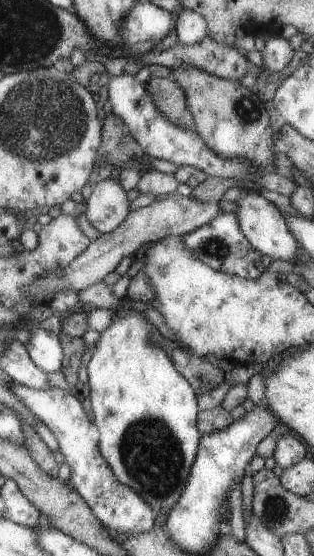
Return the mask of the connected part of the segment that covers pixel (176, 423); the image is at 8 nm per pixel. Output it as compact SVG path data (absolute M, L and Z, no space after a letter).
M127 295L122 297L123 300L118 306L109 309L112 313L112 322L103 330L99 332L97 341L94 343L92 356L90 357L87 365L88 386L90 389L90 407L93 413L93 423L95 423L98 431L98 450L103 456L103 459L109 464L112 469L113 475L117 478L119 483L126 485L130 490L136 491L137 495L155 511L167 511L175 505L177 498L181 495L183 488L186 484L186 479L195 459L197 453L198 441L200 440L201 433L199 433L196 426L196 415L198 414L198 407L196 404L196 395L193 388L187 383L187 380L175 369L173 362L169 359L166 351L161 345L150 344L149 337L152 329L154 328L143 316L141 312L131 308L132 301L127 299Z

